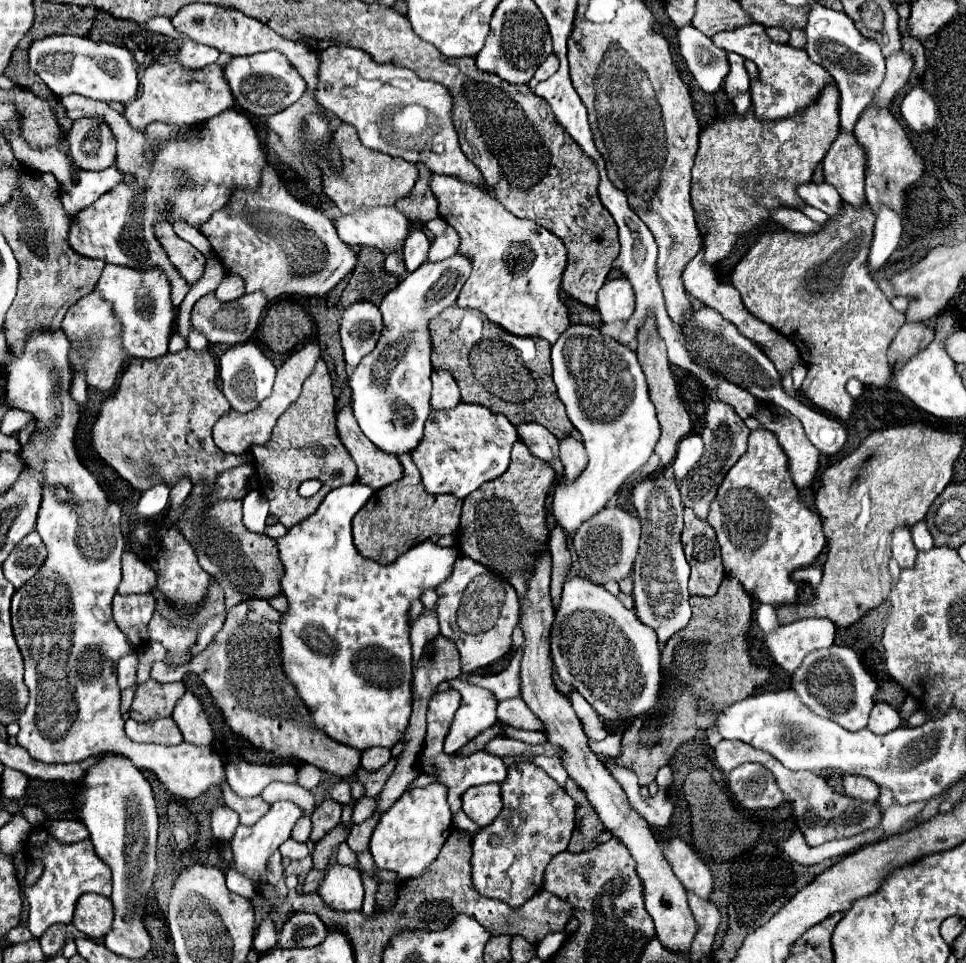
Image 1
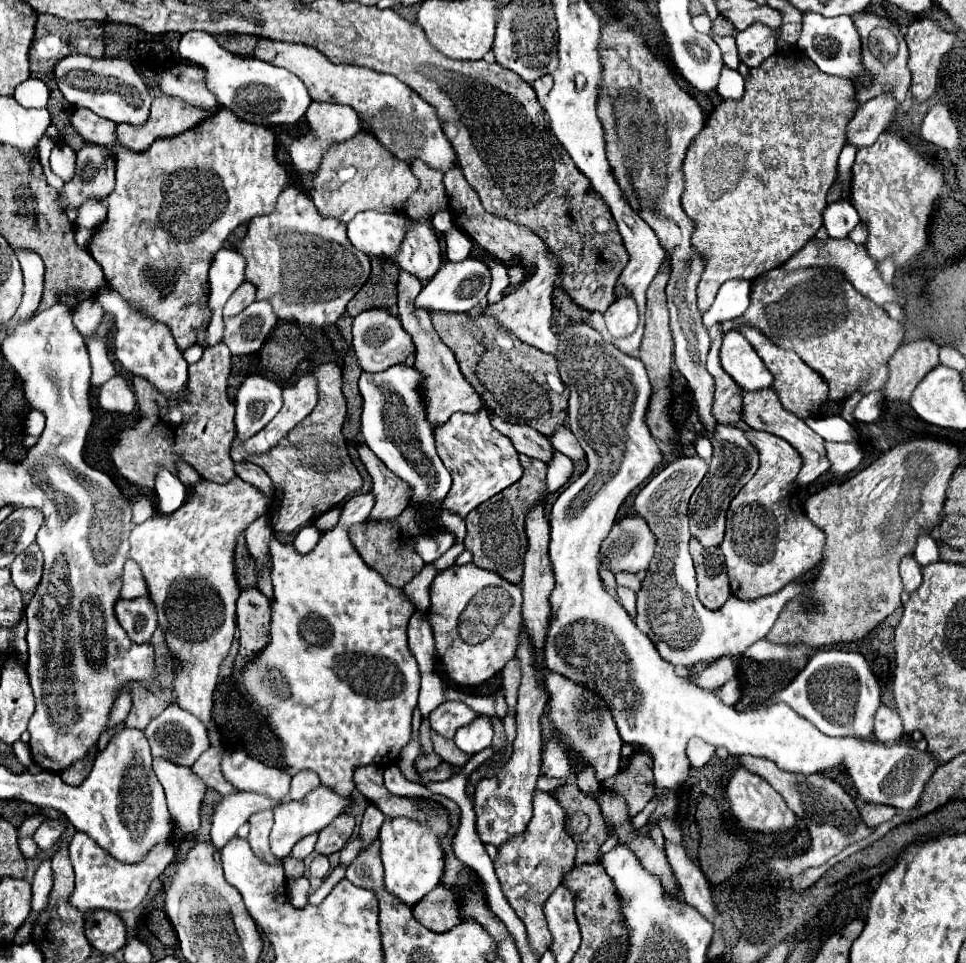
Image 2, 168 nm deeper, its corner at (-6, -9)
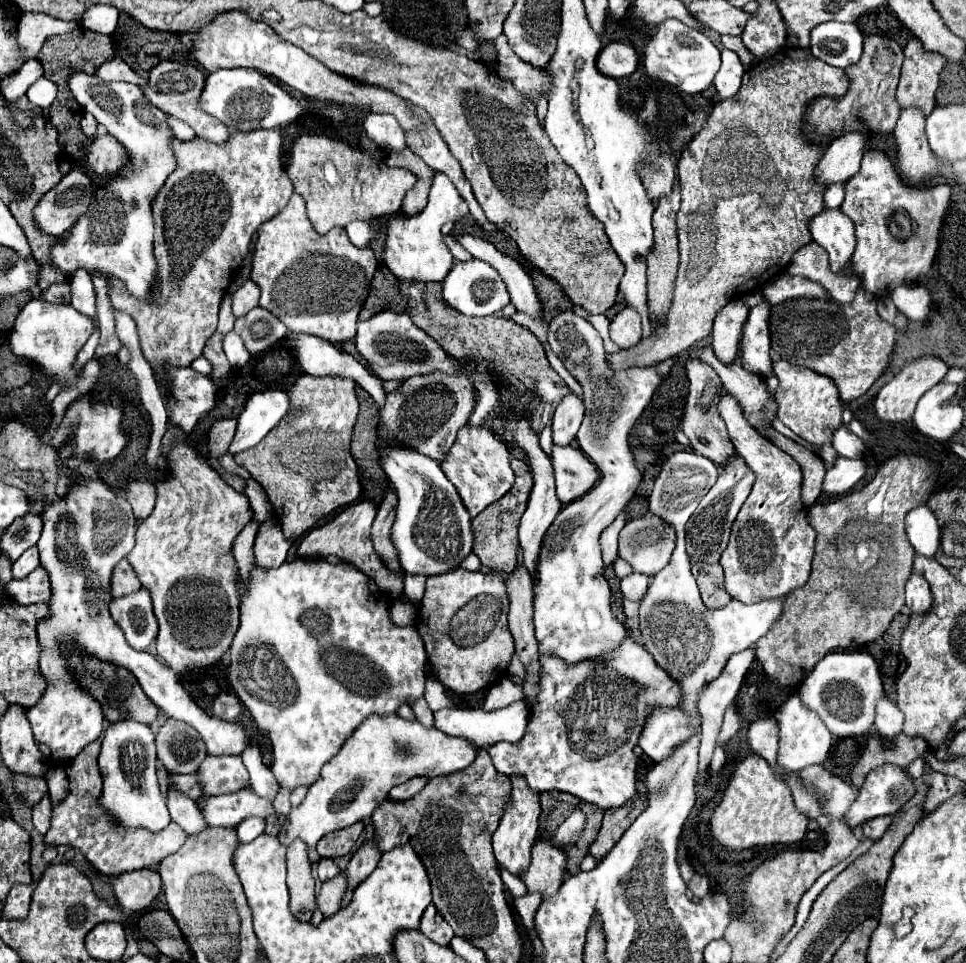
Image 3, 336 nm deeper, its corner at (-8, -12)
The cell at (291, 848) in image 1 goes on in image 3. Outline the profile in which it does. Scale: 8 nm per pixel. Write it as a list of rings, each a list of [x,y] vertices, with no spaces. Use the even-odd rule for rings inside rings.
[[[321,858],[319,866],[317,866],[317,872],[319,872],[319,880],[325,882],[325,880],[335,878],[341,872],[341,868],[331,858]]]

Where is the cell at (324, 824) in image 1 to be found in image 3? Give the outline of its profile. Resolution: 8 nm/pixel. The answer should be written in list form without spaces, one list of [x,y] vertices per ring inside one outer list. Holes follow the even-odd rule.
[[[357,822],[357,824],[351,824],[349,828],[343,828],[343,830],[325,834],[319,840],[319,844],[317,844],[317,852],[323,858],[337,858],[337,856],[349,854],[351,848],[355,846],[357,838],[361,836],[363,828],[365,828],[365,824],[363,822]]]

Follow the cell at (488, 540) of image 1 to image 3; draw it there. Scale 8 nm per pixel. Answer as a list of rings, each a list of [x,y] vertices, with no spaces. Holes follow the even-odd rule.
[[[517,458],[511,460],[511,468],[515,472],[515,484],[513,488],[497,502],[489,504],[485,512],[481,512],[477,518],[473,518],[473,528],[475,528],[475,542],[473,542],[473,552],[481,558],[481,564],[493,570],[503,570],[503,572],[513,572],[517,564],[517,548],[519,548],[519,538],[517,538],[517,528],[519,528],[519,518],[523,516],[527,508],[527,498],[533,486],[529,466]]]

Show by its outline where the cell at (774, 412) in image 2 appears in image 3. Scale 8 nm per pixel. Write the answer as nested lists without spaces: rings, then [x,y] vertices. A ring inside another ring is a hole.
[[[711,346],[699,348],[695,358],[713,366],[715,374],[723,382],[723,388],[739,400],[739,404],[743,406],[745,418],[753,428],[757,428],[761,424],[761,420],[773,422],[777,404],[771,400],[771,396],[767,392],[767,384],[761,376],[753,376],[751,372],[745,372],[745,368],[741,368],[741,364],[737,364],[737,362],[721,364],[717,360],[717,356],[713,356]]]

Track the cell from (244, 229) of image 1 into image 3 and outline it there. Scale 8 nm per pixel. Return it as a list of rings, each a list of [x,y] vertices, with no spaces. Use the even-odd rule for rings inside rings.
[[[293,194],[289,204],[271,220],[261,224],[257,230],[257,248],[253,252],[253,270],[251,280],[261,288],[259,306],[277,316],[289,330],[307,332],[321,336],[329,342],[345,342],[357,334],[357,318],[363,308],[363,302],[369,294],[371,278],[375,274],[377,260],[371,248],[357,248],[349,242],[345,228],[333,228],[327,234],[317,234],[311,226],[305,200],[299,194]]]

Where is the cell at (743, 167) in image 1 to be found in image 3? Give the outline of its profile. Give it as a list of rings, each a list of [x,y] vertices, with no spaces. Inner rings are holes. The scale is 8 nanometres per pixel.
[[[785,46],[769,60],[757,62],[745,70],[737,96],[715,104],[701,132],[683,148],[679,160],[677,178],[681,186],[681,208],[677,212],[677,234],[681,260],[671,308],[665,322],[635,348],[605,354],[611,370],[657,366],[689,350],[695,342],[711,334],[717,312],[729,300],[763,290],[767,282],[787,270],[791,256],[811,242],[809,220],[823,210],[825,192],[821,184],[813,182],[813,168],[825,150],[811,146],[801,134],[803,114],[813,96],[839,98],[847,92],[847,86],[849,78],[845,72],[811,56],[809,48]]]

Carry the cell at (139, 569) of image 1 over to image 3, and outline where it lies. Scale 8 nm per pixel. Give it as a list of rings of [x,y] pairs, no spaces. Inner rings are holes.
[[[123,558],[117,564],[117,568],[113,568],[113,576],[111,576],[111,596],[113,598],[121,598],[121,596],[127,596],[127,594],[131,594],[131,592],[135,592],[139,588],[141,588],[141,582],[135,576],[135,570]]]

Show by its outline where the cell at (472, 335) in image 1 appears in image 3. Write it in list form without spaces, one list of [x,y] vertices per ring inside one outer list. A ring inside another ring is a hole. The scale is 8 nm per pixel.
[[[399,280],[399,290],[401,294],[407,294],[409,316],[413,318],[413,322],[423,328],[431,338],[435,338],[451,356],[469,356],[479,364],[481,370],[485,368],[495,376],[499,374],[499,380],[503,380],[501,386],[505,386],[505,392],[501,392],[503,398],[507,398],[505,402],[511,402],[511,408],[517,408],[519,412],[527,414],[533,428],[541,432],[545,426],[551,424],[553,412],[561,398],[571,392],[561,380],[561,376],[551,368],[543,344],[539,344],[539,340],[529,328],[515,324],[511,318],[463,316],[455,308],[449,308],[445,300],[441,300],[441,288],[441,282]]]

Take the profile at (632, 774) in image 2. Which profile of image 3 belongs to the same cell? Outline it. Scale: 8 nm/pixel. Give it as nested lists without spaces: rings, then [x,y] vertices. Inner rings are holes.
[[[639,796],[631,802],[627,802],[625,806],[605,812],[601,830],[595,838],[595,842],[589,846],[589,854],[597,860],[605,858],[609,854],[609,850],[619,842],[619,838],[625,834],[625,830],[637,820],[637,816],[647,808],[647,798]]]

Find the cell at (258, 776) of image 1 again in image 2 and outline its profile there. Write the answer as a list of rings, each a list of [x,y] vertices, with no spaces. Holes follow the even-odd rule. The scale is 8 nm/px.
[[[225,751],[221,771],[225,779],[239,791],[259,793],[277,801],[287,799],[291,775],[277,767],[267,767],[243,751]]]

